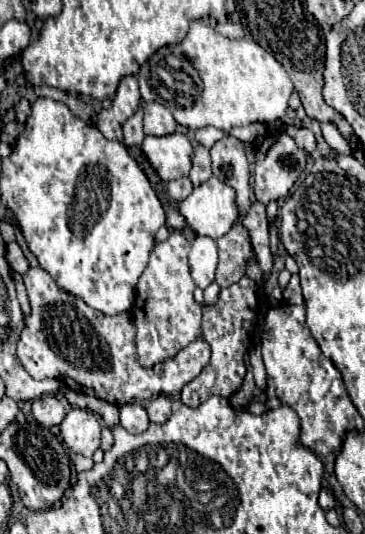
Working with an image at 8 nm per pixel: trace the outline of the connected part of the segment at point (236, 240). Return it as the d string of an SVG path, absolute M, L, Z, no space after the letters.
M234 226L228 234L216 240L220 262L216 268L216 284L228 288L246 272L246 260L252 256L252 244L246 228Z

